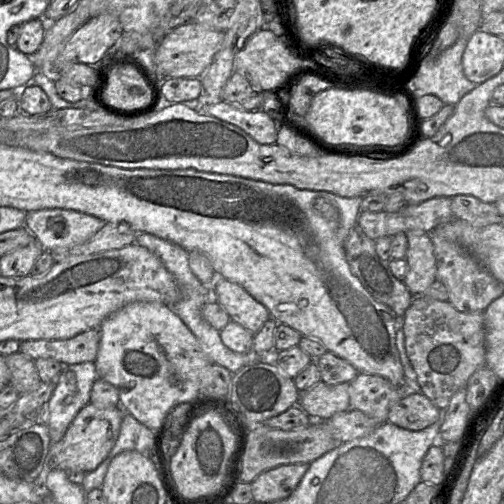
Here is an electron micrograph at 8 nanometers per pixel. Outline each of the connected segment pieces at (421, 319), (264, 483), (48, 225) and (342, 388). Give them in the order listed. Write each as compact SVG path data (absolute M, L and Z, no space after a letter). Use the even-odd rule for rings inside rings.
M413 296L402 318L406 354L417 374L421 392L440 410L445 410L453 394L465 388L470 376L486 366L483 312L463 313L449 301Z
M309 464L281 465L258 475L251 482L253 500L270 503L289 497L297 488L309 468Z
M42 209L26 213L25 227L44 251L68 249L91 238L106 222L69 209Z
M320 381L308 390L301 391L299 406L316 420L328 420L350 408L349 383L329 385Z

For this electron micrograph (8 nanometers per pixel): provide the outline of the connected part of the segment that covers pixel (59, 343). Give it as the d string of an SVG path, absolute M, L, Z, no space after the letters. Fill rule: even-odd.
M90 329L65 340L19 341L19 352L33 360L51 358L61 364L94 362L99 348L100 331Z

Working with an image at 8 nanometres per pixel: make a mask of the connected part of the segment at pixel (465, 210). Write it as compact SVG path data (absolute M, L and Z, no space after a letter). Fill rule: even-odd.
M456 195L451 198L451 210L455 218L475 227L501 223L501 215L494 204L485 203L472 195Z

